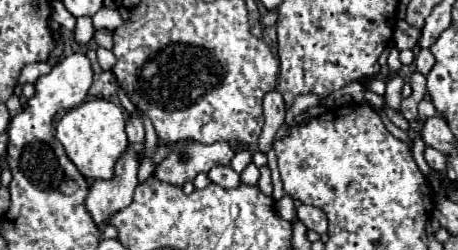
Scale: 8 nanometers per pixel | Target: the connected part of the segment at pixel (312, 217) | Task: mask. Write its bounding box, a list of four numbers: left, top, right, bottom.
[297,204,327,234]

